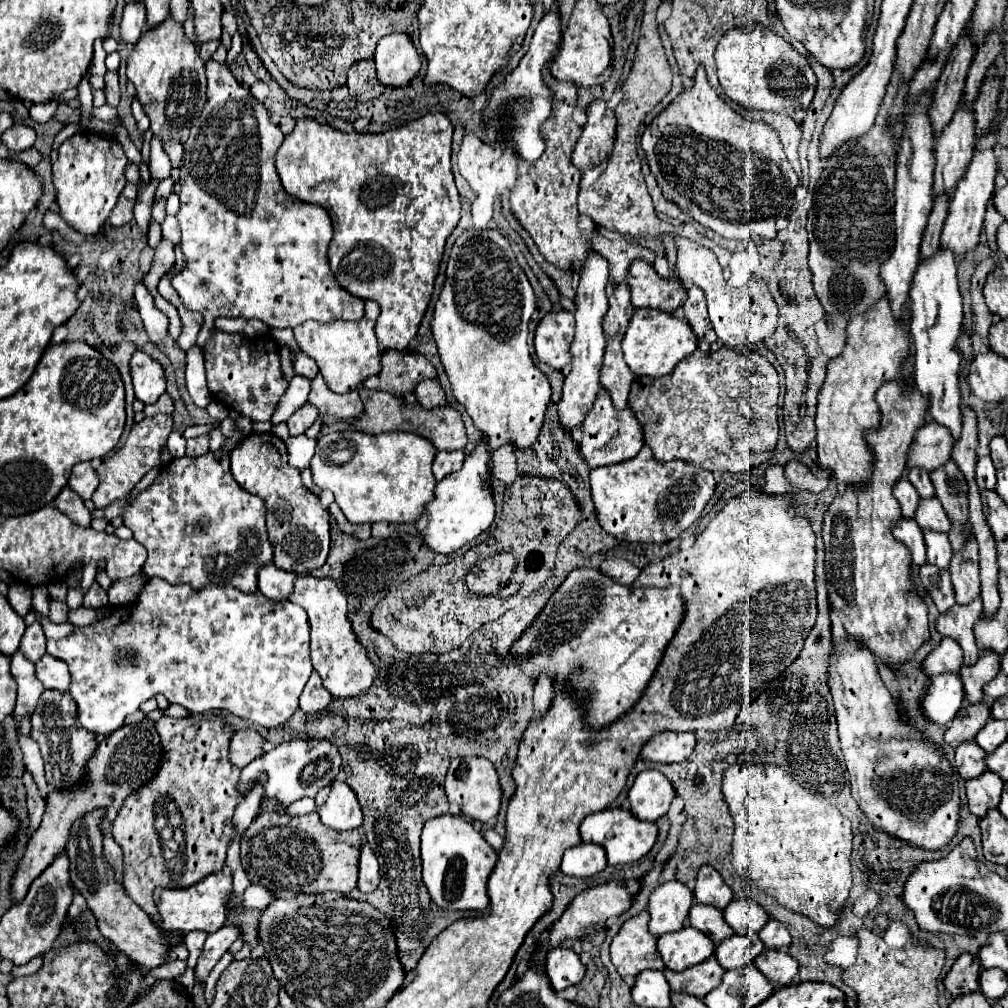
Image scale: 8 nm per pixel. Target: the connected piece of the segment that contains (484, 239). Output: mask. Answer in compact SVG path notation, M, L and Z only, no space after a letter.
M467 228L455 240L447 262L443 290L433 310L431 332L437 342L439 356L447 372L447 378L451 382L455 400L461 406L465 406L475 426L489 438L489 446L493 450L497 450L507 442L513 442L517 448L531 446L541 430L545 408L551 398L549 380L533 364L527 346L529 320L535 306L537 304L535 304L533 288L523 268L517 264L509 240L497 228L487 228L487 230Z

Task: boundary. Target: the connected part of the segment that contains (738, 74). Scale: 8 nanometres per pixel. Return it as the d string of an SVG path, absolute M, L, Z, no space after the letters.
M761 24L727 30L717 44L715 60L723 92L747 110L789 114L797 108L805 110L813 100L817 80L805 56L779 34Z

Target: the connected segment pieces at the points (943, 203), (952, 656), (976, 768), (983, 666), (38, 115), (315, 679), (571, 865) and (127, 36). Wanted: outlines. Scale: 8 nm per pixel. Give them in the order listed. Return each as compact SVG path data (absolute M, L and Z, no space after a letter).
M939 196L935 200L935 206L931 210L931 216L923 234L923 242L921 242L921 258L931 258L939 250L939 236L947 216L947 206L949 206L949 196Z
M943 638L935 650L921 662L921 672L925 676L937 676L941 672L959 672L961 668L961 648L955 640Z
M975 742L959 744L955 750L955 766L957 766L957 772L961 774L961 778L969 780L969 778L981 776L987 770L983 758L985 758L985 752Z
M981 652L983 656L979 656L979 660L973 666L965 666L961 668L959 676L961 682L965 684L965 700L971 704L981 702L983 698L983 686L993 680L999 674L999 664L1001 658L995 652Z
M45 102L45 104L33 104L31 110L29 110L29 114L31 114L31 118L35 122L45 124L45 122L49 122L53 118L55 110L57 110L57 102Z
M313 672L303 694L301 694L299 708L303 712L323 712L331 704L331 700L333 700L333 696L323 688L319 674Z
M581 842L579 846L565 850L561 872L575 878L589 878L601 872L605 866L607 866L607 856L601 850L601 846Z
M135 2L135 4L125 6L119 30L121 30L121 42L125 42L129 46L137 44L137 40L145 32L145 6L143 6L143 2Z

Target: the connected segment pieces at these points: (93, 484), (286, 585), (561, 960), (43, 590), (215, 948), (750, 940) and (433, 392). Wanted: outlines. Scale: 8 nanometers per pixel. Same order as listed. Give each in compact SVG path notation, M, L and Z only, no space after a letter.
M79 462L79 464L73 468L71 476L69 476L69 486L71 486L71 490L75 490L83 500L89 500L89 498L91 498L91 494L93 494L95 488L97 488L97 484L99 484L99 478L97 478L97 474L95 474L95 470L91 468L89 462Z
M267 564L259 570L259 590L269 600L289 600L295 578L295 572L281 570L275 564Z
M553 948L547 954L547 976L551 980L551 986L559 992L567 986L579 984L585 976L585 964L579 960L579 956L571 948Z
M38 586L33 589L32 604L43 618L48 618L49 594L46 586Z
M231 924L231 926L219 928L215 934L209 934L209 936L207 936L205 948L203 948L203 952L201 952L199 960L197 960L197 968L195 968L197 978L199 978L201 982L205 982L207 974L211 972L211 968L213 968L213 966L219 962L219 958L229 950L229 946L237 940L239 934L241 934L241 932L239 932L239 926Z
M733 934L729 940L723 940L715 948L715 958L725 970L741 968L745 964L751 964L761 950L763 950L763 942L759 940L757 934L745 934L745 936Z
M425 380L425 382L417 384L415 398L423 408L435 408L435 406L445 404L445 392L443 392L439 380Z

